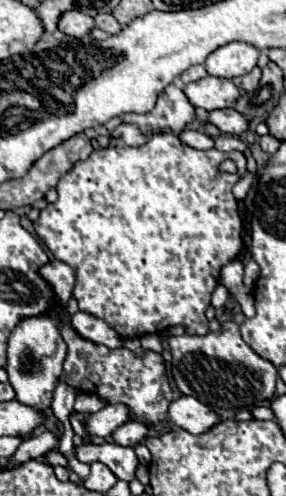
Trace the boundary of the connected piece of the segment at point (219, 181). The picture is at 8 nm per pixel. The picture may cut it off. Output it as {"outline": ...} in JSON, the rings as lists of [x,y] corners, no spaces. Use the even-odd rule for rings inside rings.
{"outline":[[[156,133],[142,147],[116,145],[116,147],[108,147],[108,149],[98,149],[86,161],[78,161],[78,165],[74,165],[66,175],[60,177],[60,181],[56,185],[58,201],[54,205],[48,205],[44,211],[40,211],[40,217],[34,223],[34,229],[36,229],[36,235],[52,251],[52,255],[56,259],[62,259],[64,263],[68,263],[74,269],[76,287],[74,287],[72,295],[78,301],[78,309],[106,321],[118,333],[120,339],[134,339],[134,337],[142,337],[148,333],[162,333],[166,327],[176,327],[176,325],[184,327],[186,333],[206,335],[210,331],[208,319],[206,319],[206,309],[210,307],[212,291],[216,289],[216,285],[220,281],[220,271],[226,263],[230,263],[244,251],[242,219],[238,213],[238,201],[234,201],[234,193],[232,193],[234,183],[238,183],[244,173],[246,173],[246,157],[240,151],[230,151],[230,153],[222,153],[216,149],[200,151],[200,149],[194,149],[194,147],[188,147],[186,143],[182,143],[180,137],[174,133]],[[224,159],[234,159],[238,171],[220,173],[218,165]]]}

